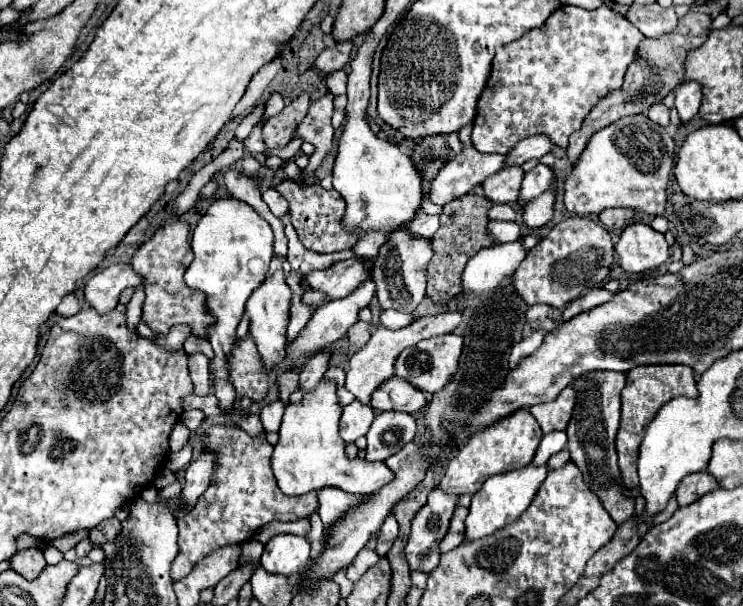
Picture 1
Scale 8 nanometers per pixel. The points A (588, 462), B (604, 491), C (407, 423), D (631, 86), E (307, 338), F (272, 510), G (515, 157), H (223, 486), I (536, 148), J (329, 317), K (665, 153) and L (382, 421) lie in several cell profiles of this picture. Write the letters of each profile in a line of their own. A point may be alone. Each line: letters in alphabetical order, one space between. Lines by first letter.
A B
C L
D
E J
F H
G I
K

